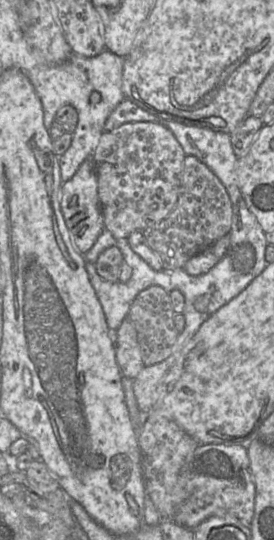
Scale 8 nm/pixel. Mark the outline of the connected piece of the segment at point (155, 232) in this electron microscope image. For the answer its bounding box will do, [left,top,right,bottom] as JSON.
[142,156,232,270]

